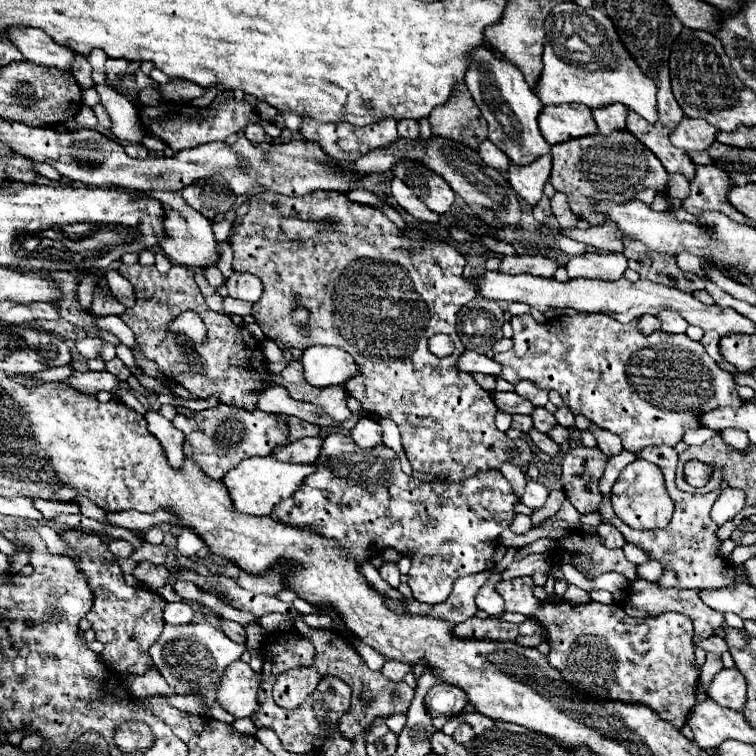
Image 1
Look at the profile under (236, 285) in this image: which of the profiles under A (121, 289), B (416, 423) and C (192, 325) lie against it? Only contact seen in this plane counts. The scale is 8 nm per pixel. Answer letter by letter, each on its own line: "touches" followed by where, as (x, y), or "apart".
A: apart
B: touches (256, 277)
C: apart

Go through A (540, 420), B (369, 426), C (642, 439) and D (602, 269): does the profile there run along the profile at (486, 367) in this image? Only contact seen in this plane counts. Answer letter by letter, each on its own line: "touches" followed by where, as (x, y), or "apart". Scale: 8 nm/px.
A: apart
B: apart
C: touches (500, 365)
D: apart

